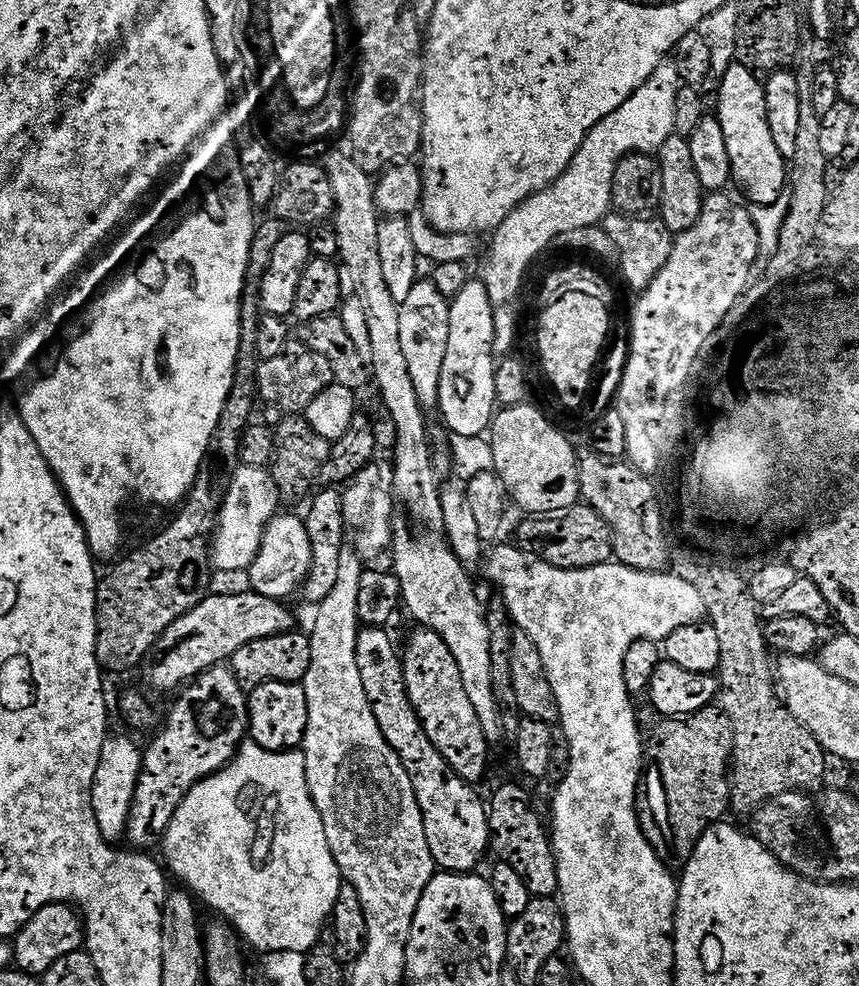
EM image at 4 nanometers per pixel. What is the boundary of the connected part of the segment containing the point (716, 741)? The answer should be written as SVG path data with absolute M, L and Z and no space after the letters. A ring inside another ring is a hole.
M712 706L691 712L689 716L670 716L659 722L661 724L653 730L652 737L649 735L646 740L646 767L638 788L636 810L641 829L653 850L665 861L683 861L692 855L702 833L721 819L720 811L729 803L732 738L728 717Z

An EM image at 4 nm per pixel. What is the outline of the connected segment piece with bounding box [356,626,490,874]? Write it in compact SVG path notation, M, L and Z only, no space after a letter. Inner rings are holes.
M361 627L356 637L356 650L370 661L382 682L382 704L377 705L374 711L385 739L391 743L393 752L400 760L416 760L412 768L420 772L420 797L417 800L424 800L424 808L428 808L426 838L430 838L430 842L458 842L464 848L464 852L454 854L436 850L432 860L434 863L442 862L443 871L462 874L464 864L464 874L471 873L488 848L489 809L484 809L484 804L476 793L477 789L449 768L444 755L424 733L424 727L420 725L416 711L408 701L408 691L404 689L404 665L398 648L396 652L395 642L384 633L383 627L369 627Z

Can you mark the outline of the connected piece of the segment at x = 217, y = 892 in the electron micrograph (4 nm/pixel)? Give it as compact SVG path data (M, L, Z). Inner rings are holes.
M245 743L246 746L240 753L235 753L236 758L226 767L221 767L213 774L207 775L198 783L195 783L184 793L183 799L172 815L171 821L166 829L168 836L168 864L169 871L175 870L175 876L202 904L203 902L212 909L226 916L236 928L256 948L261 948L261 953L267 954L280 951L298 951L305 953L317 947L316 939L320 931L329 923L333 915L333 908L339 897L342 873L335 864L334 855L331 854L330 846L327 845L326 830L323 829L322 818L316 803L312 801L312 795L308 789L306 778L307 766L304 764L304 753L300 750L273 750L261 748L258 744Z

